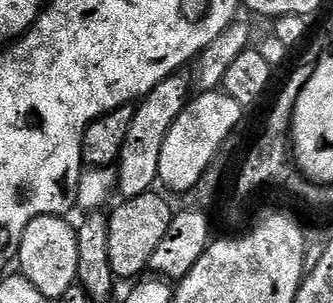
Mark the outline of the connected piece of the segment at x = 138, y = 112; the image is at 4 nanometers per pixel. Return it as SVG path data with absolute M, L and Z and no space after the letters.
M174 73L164 82L160 82L142 98L135 107L131 129L121 152L121 158L117 163L116 186L124 194L125 199L134 199L151 191L159 181L160 153L168 132L175 124L176 118L183 112L190 100L190 93L186 88L188 82L183 73Z

